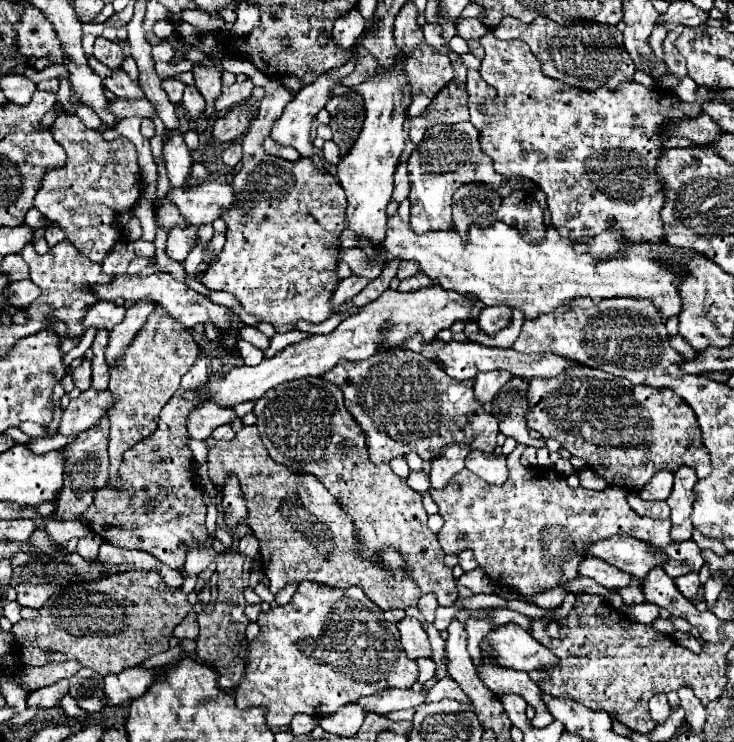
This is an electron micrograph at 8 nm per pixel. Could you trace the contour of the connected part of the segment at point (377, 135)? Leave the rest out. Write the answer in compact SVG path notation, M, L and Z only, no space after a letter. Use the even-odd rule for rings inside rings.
M398 59L390 69L376 75L370 81L364 81L356 87L346 87L342 84L332 89L332 96L345 95L346 91L356 91L364 97L364 125L362 131L352 145L352 149L340 159L336 165L336 179L348 195L348 211L346 223L348 229L360 233L370 239L374 245L380 245L386 233L386 205L392 199L394 191L394 173L404 151L404 123L408 117L408 107L412 103L410 79L404 73L402 59Z

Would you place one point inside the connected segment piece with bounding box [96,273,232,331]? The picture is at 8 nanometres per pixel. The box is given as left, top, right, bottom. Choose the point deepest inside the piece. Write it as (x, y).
(179, 300)

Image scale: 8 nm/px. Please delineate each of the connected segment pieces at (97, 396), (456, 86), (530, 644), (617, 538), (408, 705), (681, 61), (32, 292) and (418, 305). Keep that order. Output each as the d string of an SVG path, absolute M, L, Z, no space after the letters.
M88 389L78 399L72 399L68 409L62 411L60 433L62 435L78 435L94 427L108 411L114 407L114 395L104 389Z
M453 79L440 95L432 101L432 105L426 109L426 129L434 123L446 123L446 121L468 121L468 91L466 83L460 83Z
M514 623L492 629L480 641L480 651L484 657L494 659L498 667L516 671L554 667L558 663L556 655L552 655L548 647L540 645L526 629Z
M614 535L612 539L596 541L586 549L586 555L612 563L638 579L644 579L652 567L660 567L660 555L650 551L648 543L640 543L630 535Z
M384 689L376 695L370 695L370 697L362 697L358 701L358 705L364 709L364 711L376 711L376 713L390 713L390 711L398 711L398 709L412 709L412 707L418 707L426 701L426 691L422 689L420 693L412 691L412 689Z
M679 25L676 29L670 32L670 35L668 35L668 37L666 37L666 41L664 41L664 55L666 55L666 63L668 63L668 67L670 67L670 71L672 71L674 75L687 75L686 61L684 57L678 53L678 49L674 47L674 41L684 28L684 25Z
M26 279L26 281L10 283L8 293L10 293L10 301L14 301L14 303L18 303L22 307L28 307L40 295L40 289L30 279Z
M432 285L414 293L402 291L384 291L376 301L362 307L356 315L346 317L332 333L328 335L314 335L306 341L288 345L272 359L264 359L256 367L234 367L224 375L214 377L208 387L204 387L206 399L220 403L222 407L234 407L242 401L260 399L268 389L278 387L282 383L308 377L308 375L322 375L330 371L340 359L346 361L362 361L378 353L380 349L394 349L404 343L404 339L412 335L424 335L424 341L432 341L438 331L450 329L454 321L468 321L468 307L472 303L464 299L456 291L446 291L440 285Z

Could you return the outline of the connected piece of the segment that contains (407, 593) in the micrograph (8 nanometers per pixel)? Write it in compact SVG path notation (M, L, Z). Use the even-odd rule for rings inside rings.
M244 425L232 441L216 441L216 439L206 439L208 445L208 465L210 465L210 479L212 483L220 489L228 473L236 473L242 485L244 499L248 503L248 527L258 533L260 541L260 557L262 557L262 567L266 577L270 579L270 591L278 593L292 581L316 581L328 587L340 587L348 589L352 585L360 587L370 601L374 601L380 609L406 609L406 607L416 607L418 599L422 597L420 587L402 571L406 565L402 553L394 547L386 547L378 553L380 563L374 563L370 559L360 557L360 543L354 531L352 517L340 507L338 499L328 493L328 489L312 475L302 475L286 465L280 465L270 459L266 447L262 445L262 439L258 435L256 425ZM384 571L394 573L392 577L384 575Z

